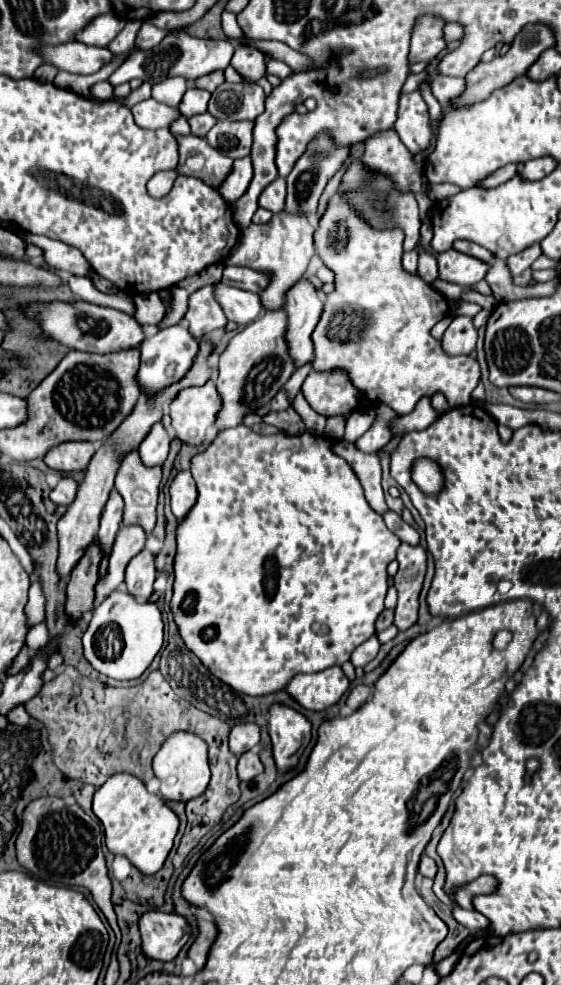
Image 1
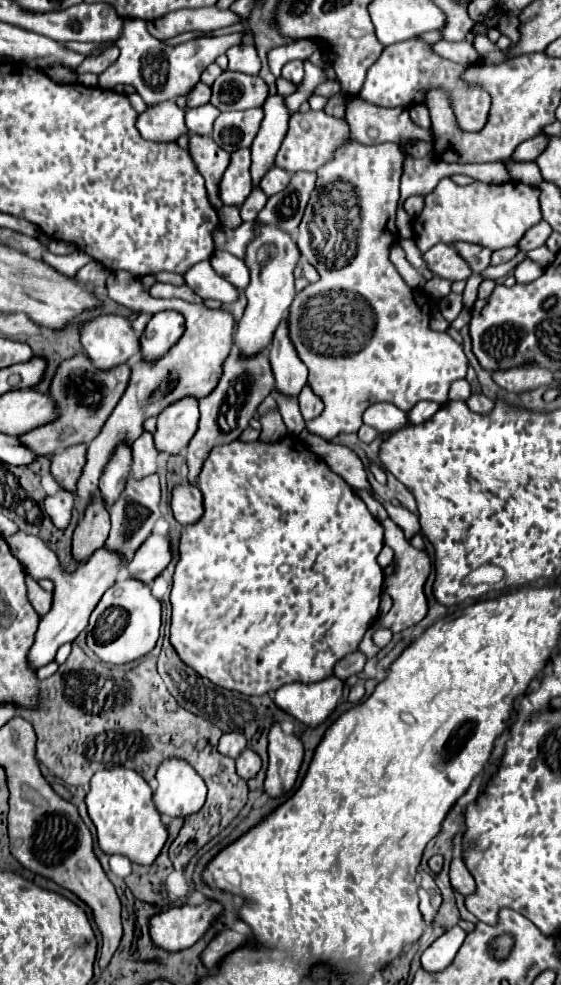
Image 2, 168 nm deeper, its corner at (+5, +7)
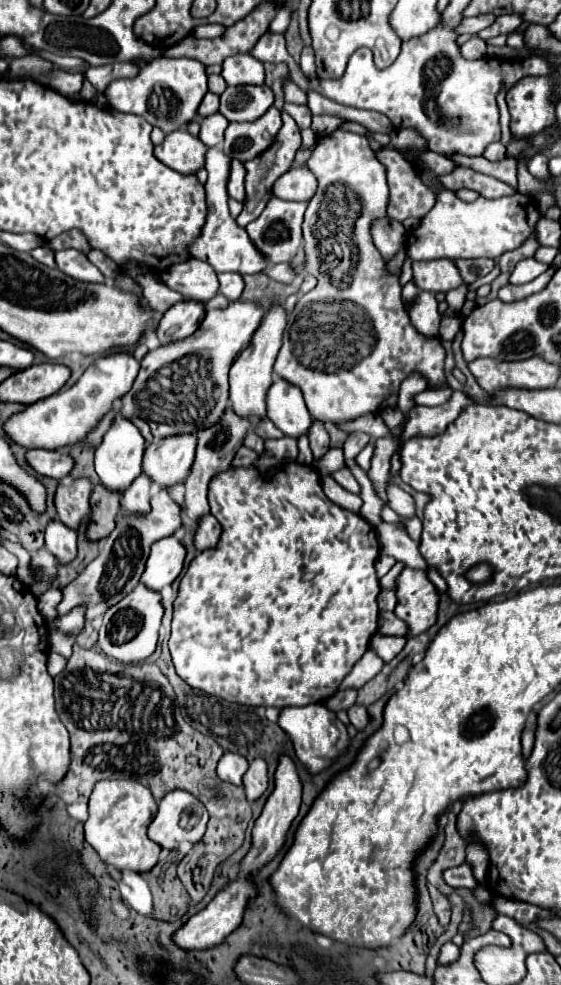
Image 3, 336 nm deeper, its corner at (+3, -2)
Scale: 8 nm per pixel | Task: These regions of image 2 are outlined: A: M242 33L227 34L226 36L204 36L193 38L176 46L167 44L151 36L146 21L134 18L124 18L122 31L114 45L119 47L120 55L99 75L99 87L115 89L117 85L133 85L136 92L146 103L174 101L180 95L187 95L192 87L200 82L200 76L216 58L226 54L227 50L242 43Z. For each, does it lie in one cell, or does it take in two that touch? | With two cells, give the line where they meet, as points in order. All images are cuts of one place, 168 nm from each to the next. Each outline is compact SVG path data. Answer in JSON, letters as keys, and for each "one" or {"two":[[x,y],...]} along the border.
{"A":"one"}

